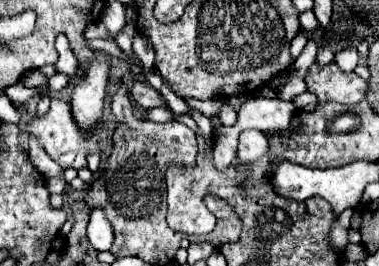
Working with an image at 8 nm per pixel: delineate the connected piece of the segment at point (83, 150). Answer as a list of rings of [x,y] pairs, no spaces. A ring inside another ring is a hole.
[[[51,99],[49,111],[45,115],[33,113],[29,117],[27,125],[21,125],[21,129],[27,129],[27,135],[37,137],[39,143],[43,145],[43,149],[47,151],[47,155],[53,161],[57,161],[63,169],[87,167],[87,157],[93,153],[97,153],[97,155],[107,153],[107,149],[113,145],[113,135],[115,135],[115,125],[109,125],[107,121],[99,121],[91,129],[81,129],[73,117],[71,103],[67,103],[63,99]]]

